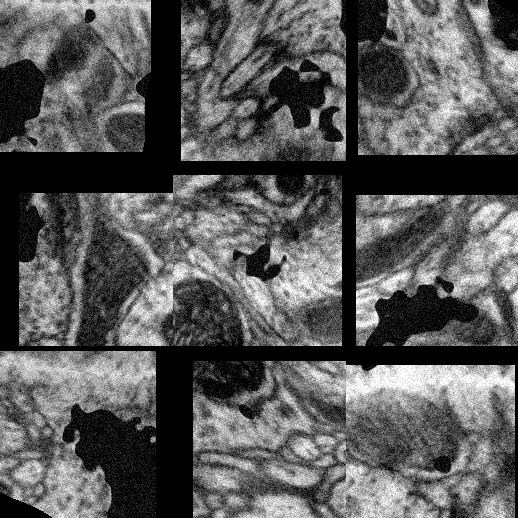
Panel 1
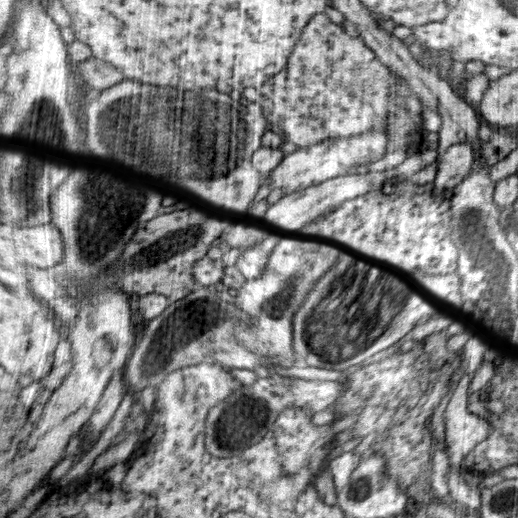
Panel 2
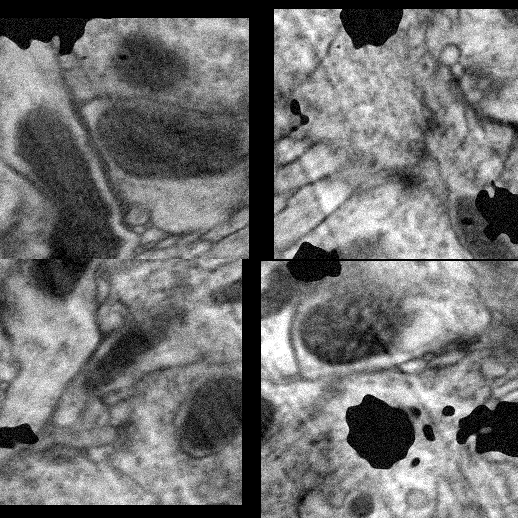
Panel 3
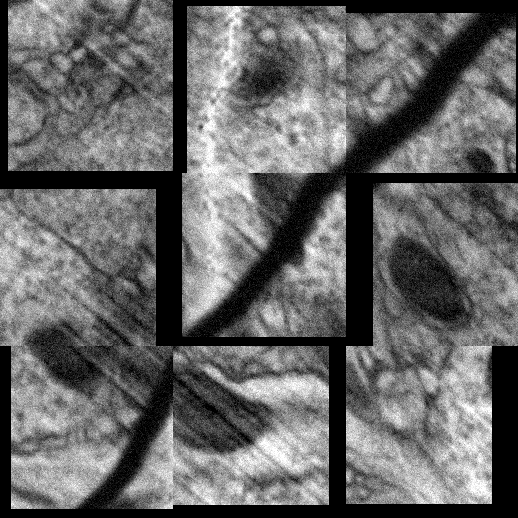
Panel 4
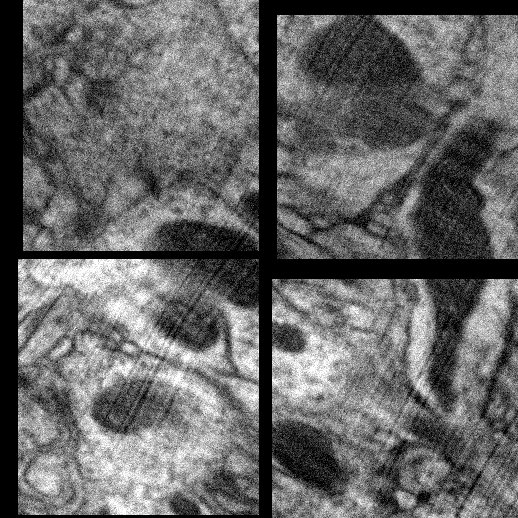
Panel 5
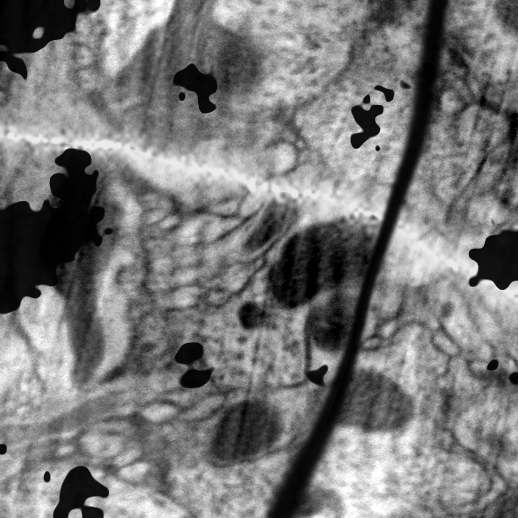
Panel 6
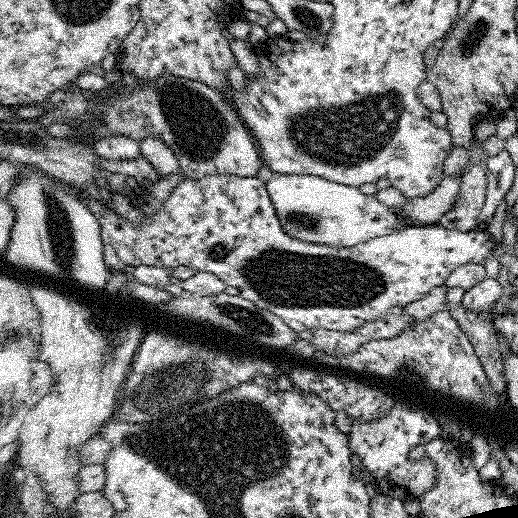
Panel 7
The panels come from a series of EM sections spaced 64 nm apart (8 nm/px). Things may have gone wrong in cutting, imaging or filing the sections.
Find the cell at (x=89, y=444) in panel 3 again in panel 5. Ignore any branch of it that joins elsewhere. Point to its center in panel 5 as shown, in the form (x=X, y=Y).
(x=434, y=470)

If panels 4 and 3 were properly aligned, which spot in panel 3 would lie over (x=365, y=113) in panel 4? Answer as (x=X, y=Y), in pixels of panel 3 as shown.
(x=473, y=351)

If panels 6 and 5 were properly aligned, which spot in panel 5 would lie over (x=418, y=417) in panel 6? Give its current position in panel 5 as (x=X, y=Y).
(x=90, y=417)

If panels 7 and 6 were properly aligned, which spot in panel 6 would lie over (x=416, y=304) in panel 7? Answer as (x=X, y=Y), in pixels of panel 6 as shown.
(x=419, y=218)

